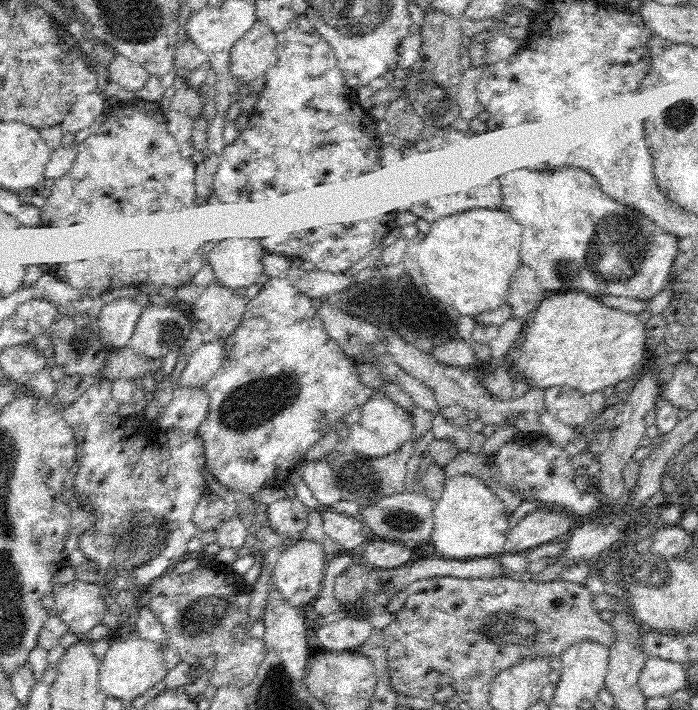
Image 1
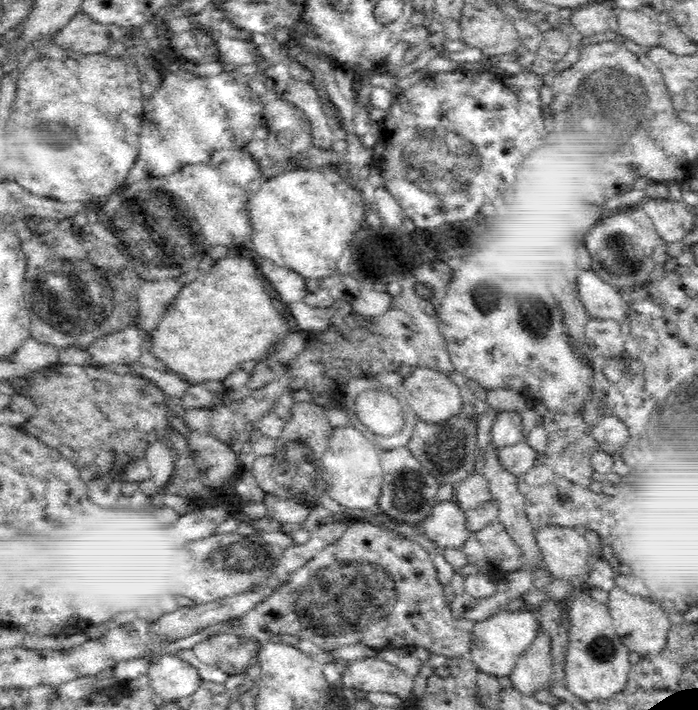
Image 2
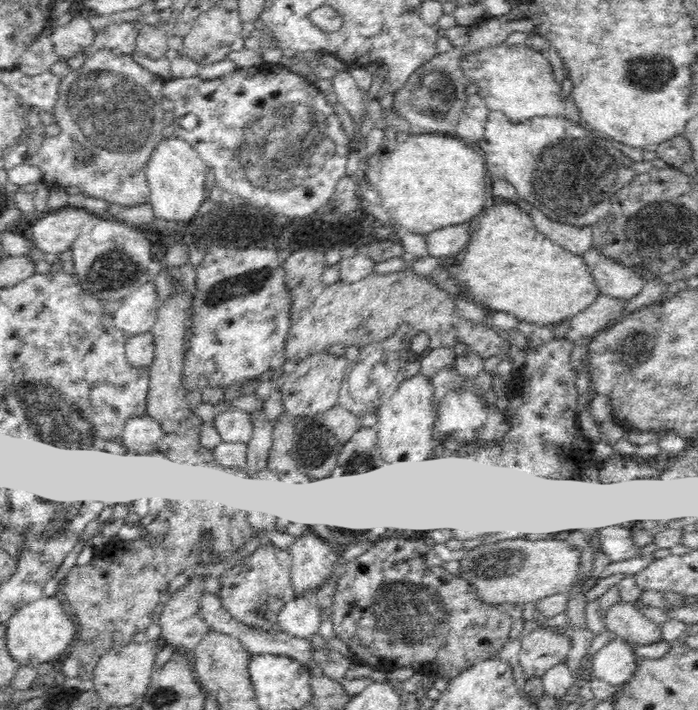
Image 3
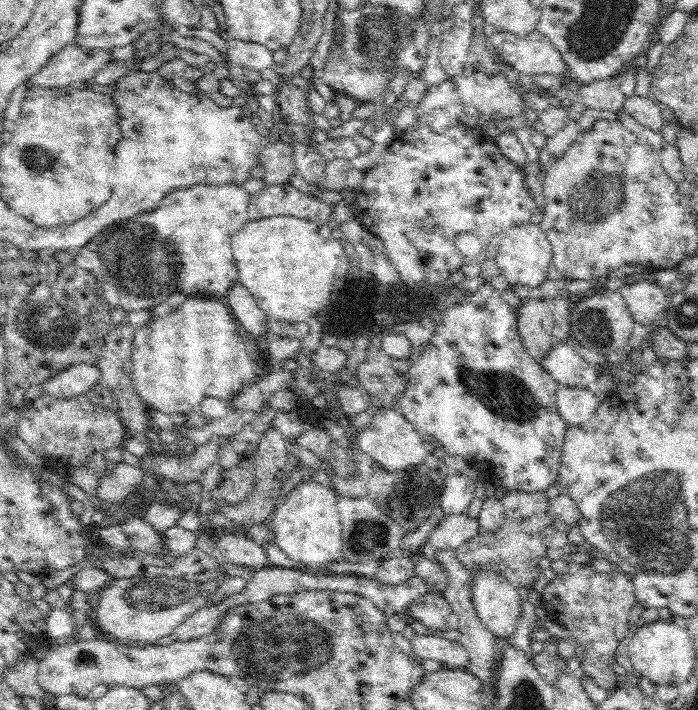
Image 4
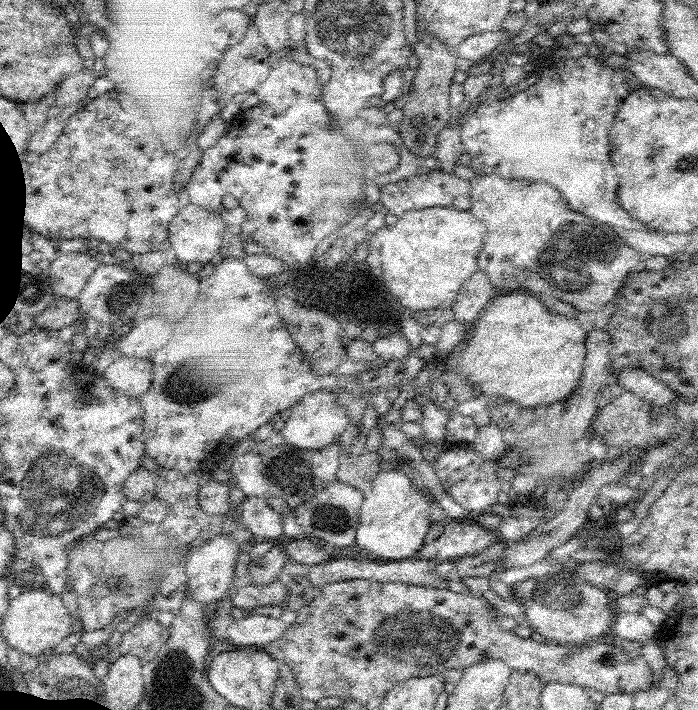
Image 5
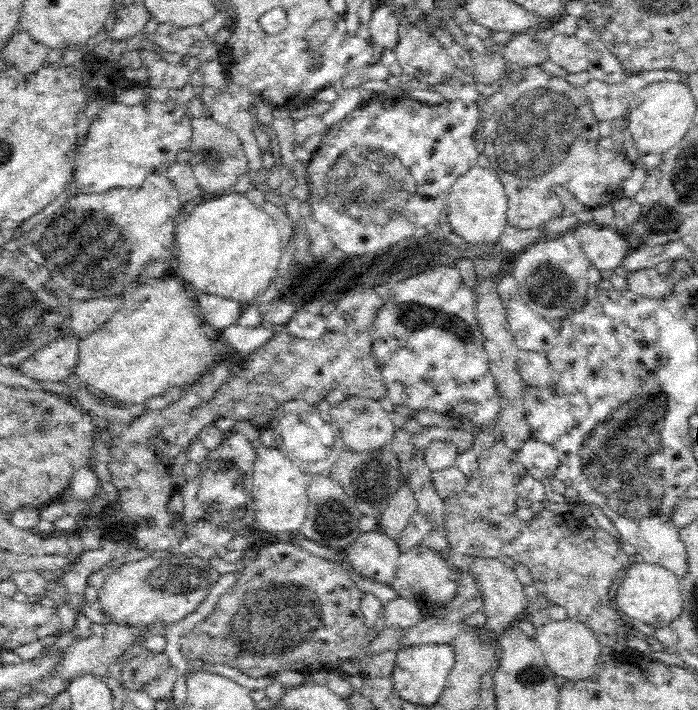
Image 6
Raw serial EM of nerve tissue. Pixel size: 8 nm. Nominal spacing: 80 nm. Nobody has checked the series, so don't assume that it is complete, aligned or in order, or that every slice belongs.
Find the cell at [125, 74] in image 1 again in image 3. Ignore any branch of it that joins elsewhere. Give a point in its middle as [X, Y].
[119, 38]

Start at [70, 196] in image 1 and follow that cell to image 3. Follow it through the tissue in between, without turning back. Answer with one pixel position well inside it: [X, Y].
[109, 113]

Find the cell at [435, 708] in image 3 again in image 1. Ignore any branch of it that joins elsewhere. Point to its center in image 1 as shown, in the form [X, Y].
[583, 668]

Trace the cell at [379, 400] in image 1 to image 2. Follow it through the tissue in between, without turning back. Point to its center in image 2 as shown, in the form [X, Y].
[432, 394]

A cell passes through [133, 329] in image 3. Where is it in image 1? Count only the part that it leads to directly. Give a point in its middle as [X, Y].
[206, 360]

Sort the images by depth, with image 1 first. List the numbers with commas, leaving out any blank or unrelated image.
1, 5, 4, 2, 6, 3

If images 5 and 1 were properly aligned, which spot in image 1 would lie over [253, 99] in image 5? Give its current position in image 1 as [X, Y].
[265, 85]

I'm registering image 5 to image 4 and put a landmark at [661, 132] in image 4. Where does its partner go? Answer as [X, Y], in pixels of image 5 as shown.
[65, 101]

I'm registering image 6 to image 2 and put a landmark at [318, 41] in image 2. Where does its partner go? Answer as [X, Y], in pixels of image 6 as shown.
[250, 65]

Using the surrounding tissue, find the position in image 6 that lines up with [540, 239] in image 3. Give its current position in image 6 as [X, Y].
[125, 313]

